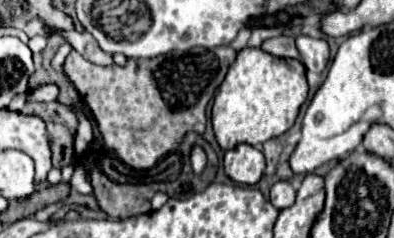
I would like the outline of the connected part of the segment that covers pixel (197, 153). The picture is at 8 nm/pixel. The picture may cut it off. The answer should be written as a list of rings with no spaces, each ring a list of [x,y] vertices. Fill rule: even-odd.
[[[193,147],[191,163],[193,163],[193,171],[195,171],[195,173],[202,173],[205,169],[207,165],[207,156],[201,147]]]

